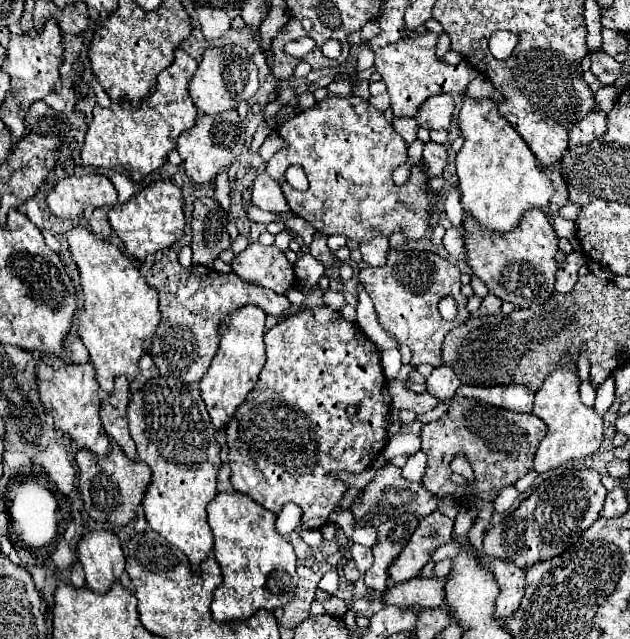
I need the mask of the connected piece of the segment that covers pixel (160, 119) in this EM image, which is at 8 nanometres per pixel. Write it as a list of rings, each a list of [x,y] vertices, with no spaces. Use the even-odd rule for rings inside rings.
[[[178,47],[174,51],[172,65],[158,75],[156,91],[140,107],[132,107],[126,101],[112,101],[110,107],[96,105],[80,153],[82,165],[96,169],[120,169],[134,181],[140,181],[144,175],[160,169],[168,151],[176,147],[178,135],[192,129],[196,123],[196,107],[188,95],[188,79],[192,79],[196,67],[196,59]]]

